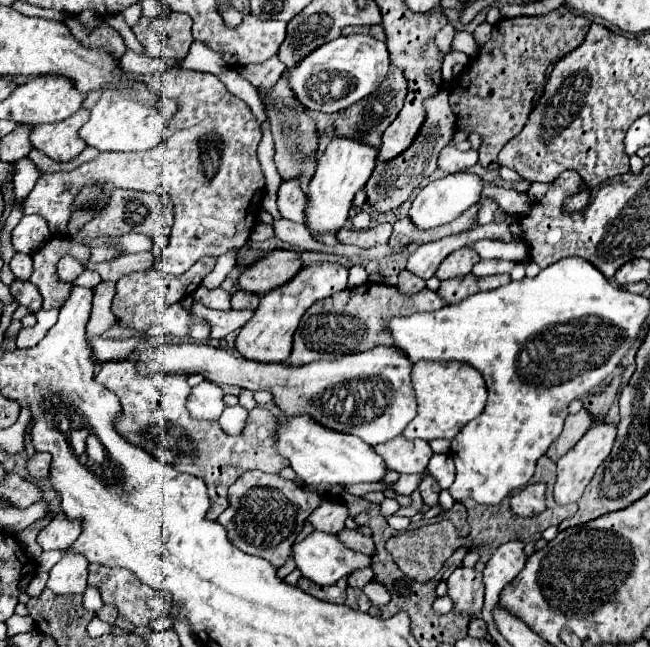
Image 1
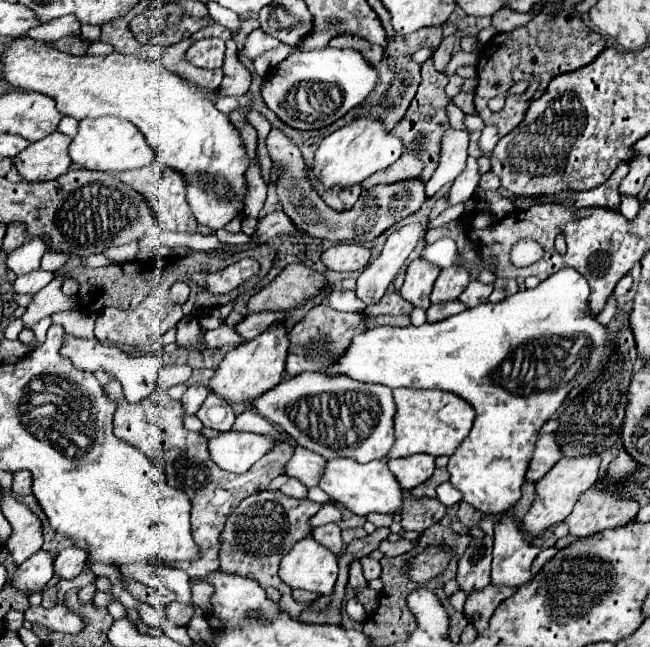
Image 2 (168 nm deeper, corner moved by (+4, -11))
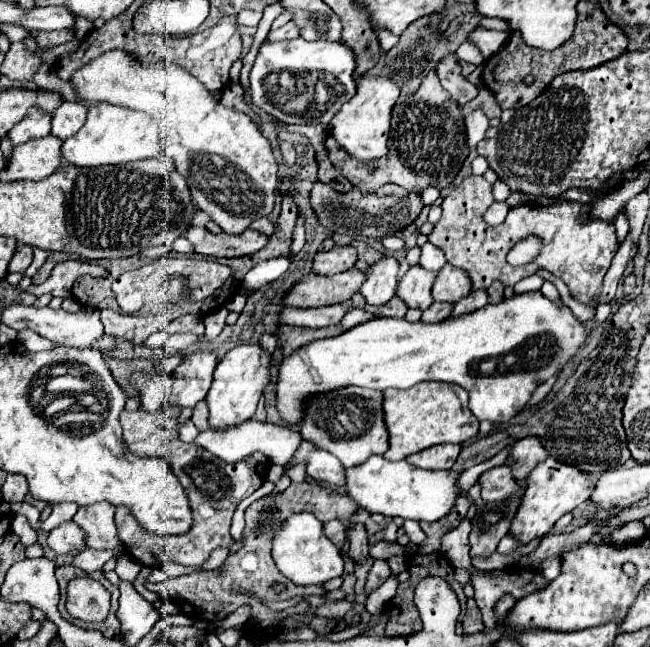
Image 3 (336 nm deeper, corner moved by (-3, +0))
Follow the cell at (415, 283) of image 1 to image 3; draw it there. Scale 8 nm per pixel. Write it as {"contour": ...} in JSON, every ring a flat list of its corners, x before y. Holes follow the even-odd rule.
{"contour":[[394,296,388,304,384,304,384,306,364,306,364,310,366,312,370,312,370,314,374,314,374,316,392,316,392,318,404,318,404,314,406,314,406,304,398,298,398,296]]}

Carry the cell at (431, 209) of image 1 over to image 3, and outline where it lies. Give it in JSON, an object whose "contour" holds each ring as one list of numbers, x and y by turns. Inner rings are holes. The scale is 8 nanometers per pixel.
{"contour":[[382,258,374,266,370,266,368,278,360,288,360,294,364,296,366,304,372,306,386,304,396,292,396,284,398,284,396,274,398,274,398,262,394,258]]}

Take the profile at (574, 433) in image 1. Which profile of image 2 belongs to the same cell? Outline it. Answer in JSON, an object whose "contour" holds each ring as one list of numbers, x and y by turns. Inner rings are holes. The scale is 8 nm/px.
{"contour":[[547,433,537,439,537,447,533,453,533,459,527,469,529,481,539,481,547,475,547,471,553,469,553,465,561,459,561,445,557,443,557,433]]}

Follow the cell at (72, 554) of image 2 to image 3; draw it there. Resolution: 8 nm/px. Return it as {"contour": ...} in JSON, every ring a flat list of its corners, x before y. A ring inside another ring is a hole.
{"contour":[[62,522,48,534,48,546,58,554,68,554,74,548,86,548,84,532,74,522]]}

